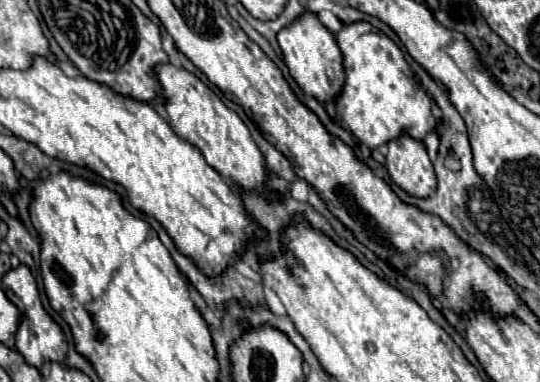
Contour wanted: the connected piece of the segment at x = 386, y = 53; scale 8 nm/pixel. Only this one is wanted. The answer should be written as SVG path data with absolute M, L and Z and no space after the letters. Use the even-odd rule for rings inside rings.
M352 22L344 24L342 30L336 34L336 42L340 46L342 58L344 58L344 72L346 80L342 86L342 92L336 96L336 112L346 130L350 130L360 142L368 144L370 150L398 138L400 134L408 134L416 140L424 140L424 136L436 128L434 116L430 114L432 98L424 92L424 88L416 82L408 62L404 60L402 50L380 30L376 30L368 22Z

